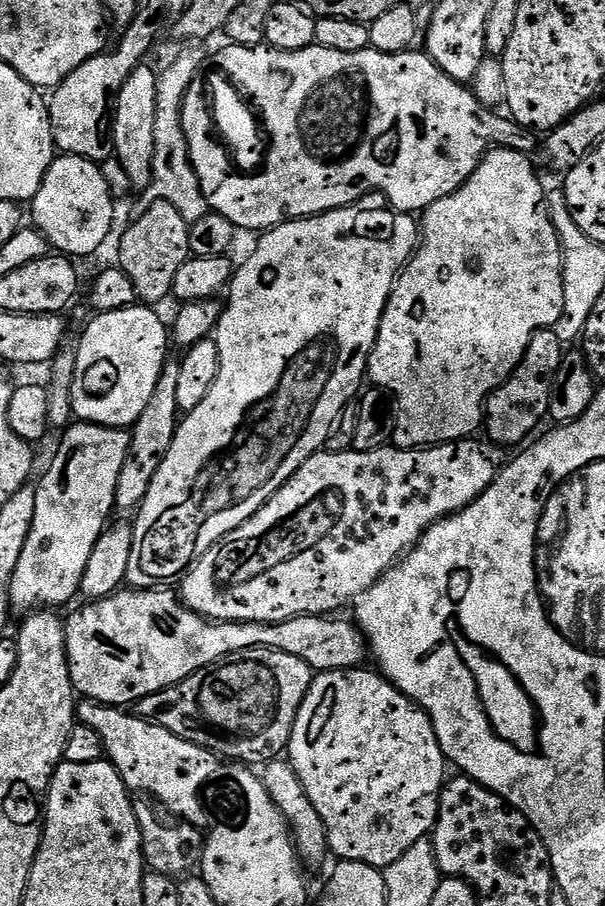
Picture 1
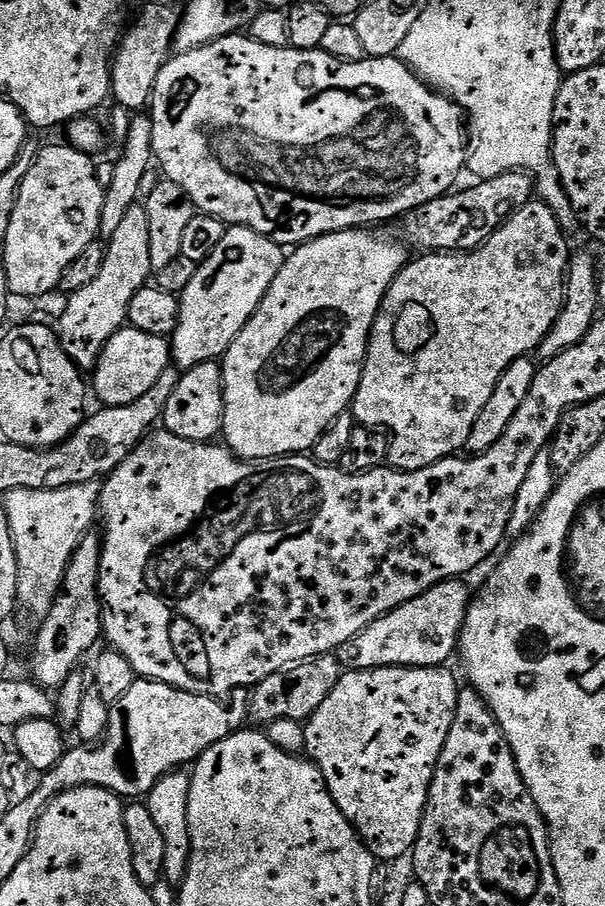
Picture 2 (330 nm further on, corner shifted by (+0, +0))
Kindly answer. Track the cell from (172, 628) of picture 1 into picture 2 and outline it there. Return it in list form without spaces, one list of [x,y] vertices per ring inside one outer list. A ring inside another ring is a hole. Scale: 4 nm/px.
[[[460,578],[444,580],[418,598],[370,622],[366,630],[358,630],[350,642],[342,642],[342,646],[335,650],[341,669],[361,672],[375,668],[438,668],[447,665],[447,660],[457,655],[460,631],[466,622],[468,605],[474,599],[464,583]]]

